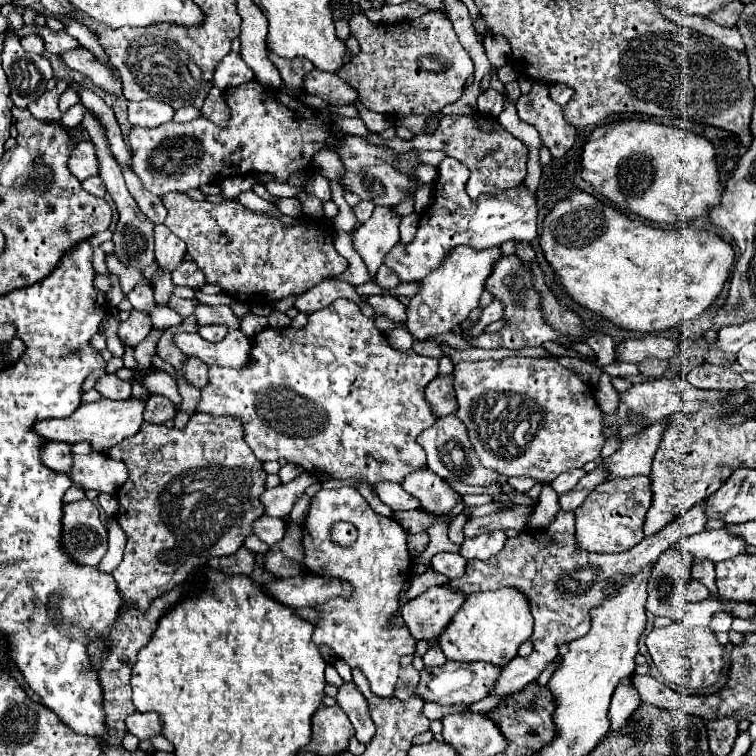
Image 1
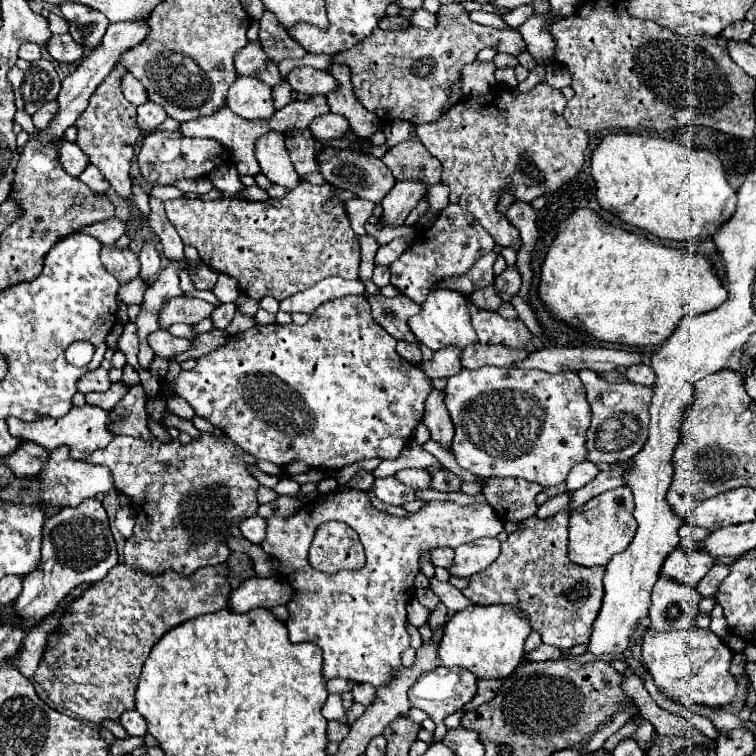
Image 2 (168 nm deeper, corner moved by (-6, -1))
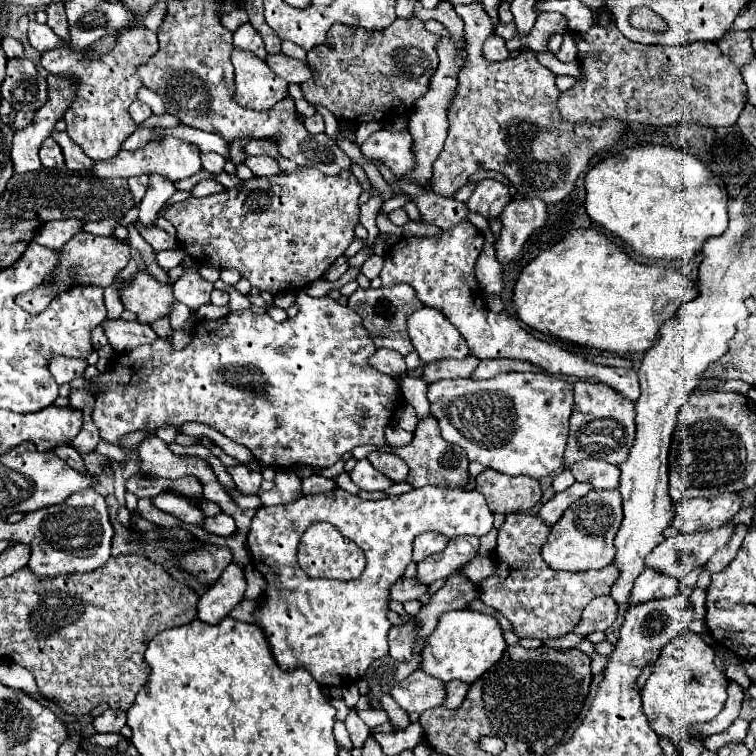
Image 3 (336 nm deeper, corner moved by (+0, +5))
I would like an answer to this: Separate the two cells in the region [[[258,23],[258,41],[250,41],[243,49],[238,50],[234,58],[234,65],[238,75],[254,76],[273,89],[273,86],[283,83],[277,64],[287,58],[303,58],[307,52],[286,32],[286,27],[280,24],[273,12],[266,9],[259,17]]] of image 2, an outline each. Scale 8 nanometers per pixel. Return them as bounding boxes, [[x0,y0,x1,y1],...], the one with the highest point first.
[[258,9,307,64],[234,41,283,89]]

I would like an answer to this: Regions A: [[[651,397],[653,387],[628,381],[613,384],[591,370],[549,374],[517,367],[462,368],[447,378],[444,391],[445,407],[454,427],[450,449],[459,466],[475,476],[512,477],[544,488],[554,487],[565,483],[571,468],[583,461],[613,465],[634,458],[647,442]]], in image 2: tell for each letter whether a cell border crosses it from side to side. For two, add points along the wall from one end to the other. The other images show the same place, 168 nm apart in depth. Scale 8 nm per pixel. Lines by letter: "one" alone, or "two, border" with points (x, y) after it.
A: two, border (578, 373), (590, 408), (590, 422), (585, 432), (586, 460)

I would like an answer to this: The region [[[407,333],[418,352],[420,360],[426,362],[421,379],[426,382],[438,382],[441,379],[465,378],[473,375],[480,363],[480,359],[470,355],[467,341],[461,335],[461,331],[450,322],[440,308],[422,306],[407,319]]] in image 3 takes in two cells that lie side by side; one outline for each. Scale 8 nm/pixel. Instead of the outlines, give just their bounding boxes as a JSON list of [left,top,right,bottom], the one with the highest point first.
[[407,306,470,363],[421,355,480,383]]

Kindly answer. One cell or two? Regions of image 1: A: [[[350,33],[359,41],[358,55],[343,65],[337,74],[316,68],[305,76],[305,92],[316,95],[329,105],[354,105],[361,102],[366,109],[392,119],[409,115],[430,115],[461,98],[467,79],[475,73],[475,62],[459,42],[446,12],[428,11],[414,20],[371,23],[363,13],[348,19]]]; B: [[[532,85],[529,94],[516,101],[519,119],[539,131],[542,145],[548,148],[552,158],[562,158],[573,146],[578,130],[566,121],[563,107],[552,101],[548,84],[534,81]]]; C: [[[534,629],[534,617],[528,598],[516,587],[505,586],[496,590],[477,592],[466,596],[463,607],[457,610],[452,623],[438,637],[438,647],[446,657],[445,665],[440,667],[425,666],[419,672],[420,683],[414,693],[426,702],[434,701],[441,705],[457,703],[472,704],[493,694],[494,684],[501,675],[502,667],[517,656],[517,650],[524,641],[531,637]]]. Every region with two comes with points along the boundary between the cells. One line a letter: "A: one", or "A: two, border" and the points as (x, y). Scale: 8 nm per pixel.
A: two, border (335, 74), (356, 90), (359, 101)
B: one
C: two, border (446, 660), (483, 661), (501, 668)

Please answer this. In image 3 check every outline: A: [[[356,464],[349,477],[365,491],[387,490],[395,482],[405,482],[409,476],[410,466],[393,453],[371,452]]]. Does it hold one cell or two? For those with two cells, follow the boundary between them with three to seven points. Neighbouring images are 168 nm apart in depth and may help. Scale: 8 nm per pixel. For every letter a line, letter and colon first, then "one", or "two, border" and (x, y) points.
A: two, border (366, 458), (377, 470), (384, 473), (393, 482)

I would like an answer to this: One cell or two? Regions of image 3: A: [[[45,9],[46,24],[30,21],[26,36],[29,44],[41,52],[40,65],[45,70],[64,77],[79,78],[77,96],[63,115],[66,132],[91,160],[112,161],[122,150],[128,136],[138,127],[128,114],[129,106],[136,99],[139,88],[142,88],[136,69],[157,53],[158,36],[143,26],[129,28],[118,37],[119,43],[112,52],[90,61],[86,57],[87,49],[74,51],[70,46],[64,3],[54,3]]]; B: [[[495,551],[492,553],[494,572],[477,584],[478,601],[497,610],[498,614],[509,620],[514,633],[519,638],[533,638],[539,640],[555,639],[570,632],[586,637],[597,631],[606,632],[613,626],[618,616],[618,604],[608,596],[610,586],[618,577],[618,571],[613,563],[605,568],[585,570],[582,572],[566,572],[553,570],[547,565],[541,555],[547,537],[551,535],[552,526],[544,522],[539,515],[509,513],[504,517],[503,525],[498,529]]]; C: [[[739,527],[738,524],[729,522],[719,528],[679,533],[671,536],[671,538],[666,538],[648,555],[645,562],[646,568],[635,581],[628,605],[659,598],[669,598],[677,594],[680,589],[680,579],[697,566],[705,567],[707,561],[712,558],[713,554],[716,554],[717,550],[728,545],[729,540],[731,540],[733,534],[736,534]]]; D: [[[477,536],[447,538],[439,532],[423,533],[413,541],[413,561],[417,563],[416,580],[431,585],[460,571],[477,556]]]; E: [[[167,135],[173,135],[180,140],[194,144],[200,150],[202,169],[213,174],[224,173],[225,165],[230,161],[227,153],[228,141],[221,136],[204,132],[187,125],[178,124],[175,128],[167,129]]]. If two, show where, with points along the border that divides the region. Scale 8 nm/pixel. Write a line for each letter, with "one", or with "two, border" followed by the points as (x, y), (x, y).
A: two, border (46, 24), (63, 40), (63, 44), (41, 53)
B: two, border (607, 595), (603, 594), (595, 597), (583, 609), (580, 621), (574, 631)
C: two, border (646, 567), (651, 566), (680, 578)
D: two, border (449, 539), (443, 549), (417, 563)
E: two, border (200, 153), (208, 150), (216, 151), (228, 160)

